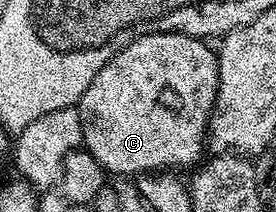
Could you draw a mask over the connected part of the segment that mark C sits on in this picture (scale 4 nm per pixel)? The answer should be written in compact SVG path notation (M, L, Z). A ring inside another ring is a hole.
M158 30L156 34L143 34L119 47L95 73L77 105L83 129L83 146L108 175L138 176L171 168L167 166L191 168L204 157L203 134L205 138L219 87L219 60L216 51L207 46L210 45L202 38L172 30Z

